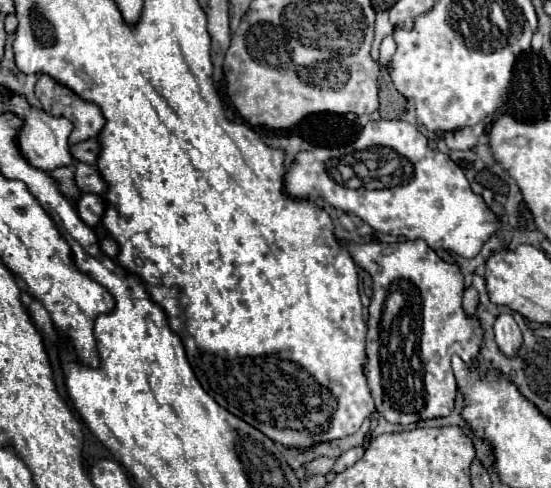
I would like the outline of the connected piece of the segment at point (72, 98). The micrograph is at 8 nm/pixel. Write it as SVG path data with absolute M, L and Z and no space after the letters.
M41 74L41 78L37 80L35 96L39 98L47 114L63 116L75 124L69 136L71 144L97 138L105 126L105 118L97 104L79 98L71 88L59 84L47 74Z

